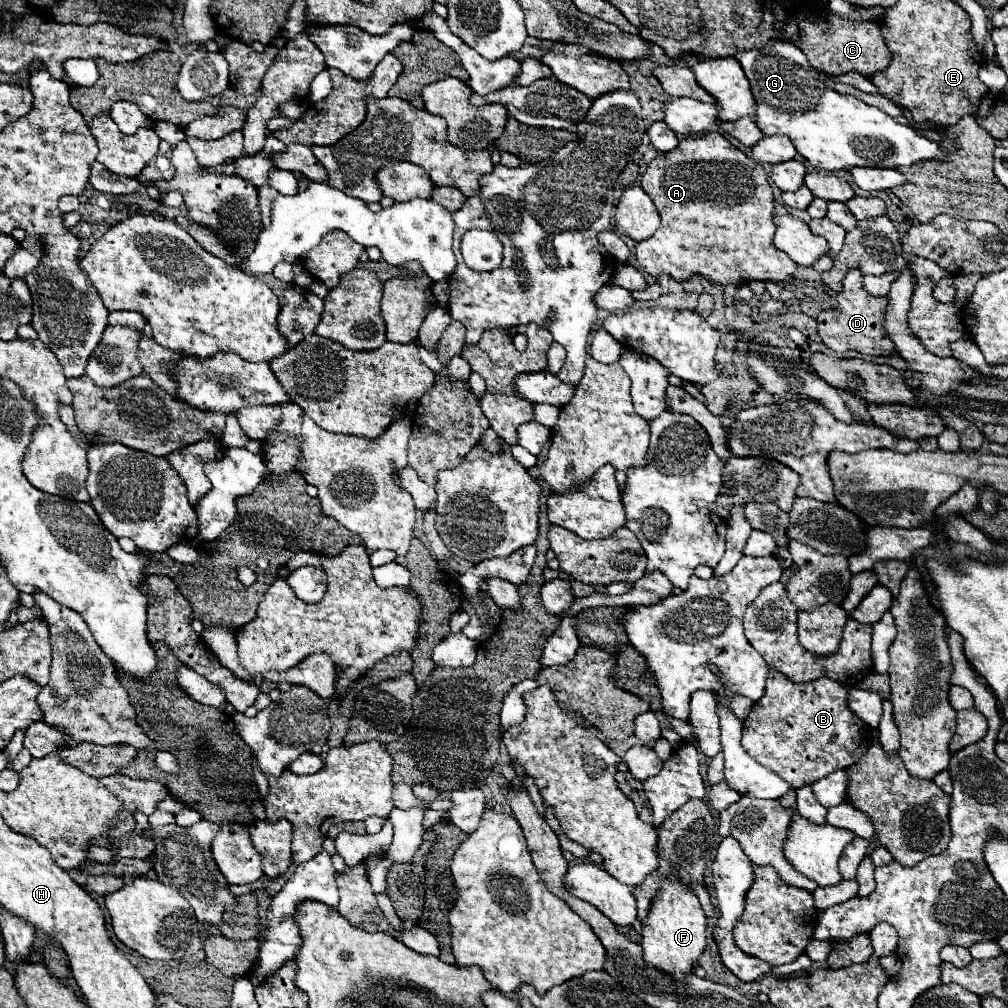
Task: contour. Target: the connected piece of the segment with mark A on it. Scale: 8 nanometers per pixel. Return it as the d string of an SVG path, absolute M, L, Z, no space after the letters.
M708 132L704 136L682 138L680 144L664 154L664 164L658 166L658 160L652 160L642 176L640 186L652 198L662 218L660 228L648 240L638 242L636 258L640 268L650 274L652 284L648 292L636 292L636 300L656 300L660 298L660 276L668 274L676 282L684 282L694 274L708 278L718 284L746 284L752 280L772 280L772 282L790 282L798 264L778 250L772 242L774 226L774 194L762 164L748 158L740 148L730 144L720 132Z

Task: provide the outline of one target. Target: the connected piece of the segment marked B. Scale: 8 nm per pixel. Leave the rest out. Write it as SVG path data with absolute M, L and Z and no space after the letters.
M770 670L766 694L744 720L742 748L794 788L812 784L836 768L856 764L872 744L870 726L848 708L848 690L830 678L794 684Z

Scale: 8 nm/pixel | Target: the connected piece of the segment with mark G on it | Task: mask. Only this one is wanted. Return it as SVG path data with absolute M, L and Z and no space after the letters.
M772 42L764 50L740 52L736 60L742 64L758 104L758 128L766 136L788 136L798 154L820 170L836 172L854 166L896 168L950 156L950 150L944 150L940 142L932 142L912 126L896 122L884 110L816 82L806 56L792 44Z

